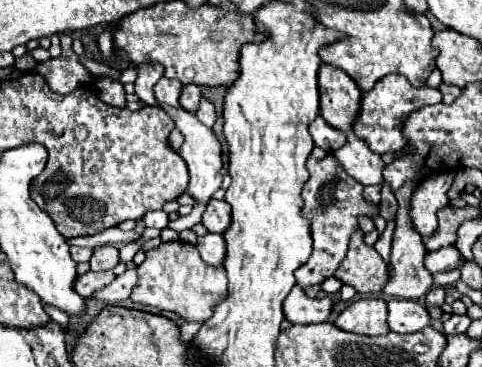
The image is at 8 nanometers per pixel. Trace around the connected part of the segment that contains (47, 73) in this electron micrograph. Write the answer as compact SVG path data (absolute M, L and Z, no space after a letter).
M62 34L62 36L60 36L62 56L60 56L60 58L50 58L50 60L46 60L46 62L38 62L38 64L34 66L34 70L28 70L28 72L34 72L34 74L40 74L40 76L46 80L46 84L50 86L50 90L54 90L54 92L58 92L58 94L68 94L68 92L76 90L78 86L86 86L86 84L92 82L90 72L78 62L78 56L72 52L70 44L72 44L72 38L68 36L68 34Z

